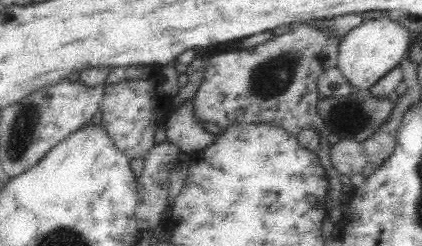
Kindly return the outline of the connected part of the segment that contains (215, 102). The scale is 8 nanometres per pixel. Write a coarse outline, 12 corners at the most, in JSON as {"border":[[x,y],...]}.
{"border":[[305,23],[205,58],[202,125],[274,124],[318,134],[327,208],[340,175],[317,110],[338,41]]}

